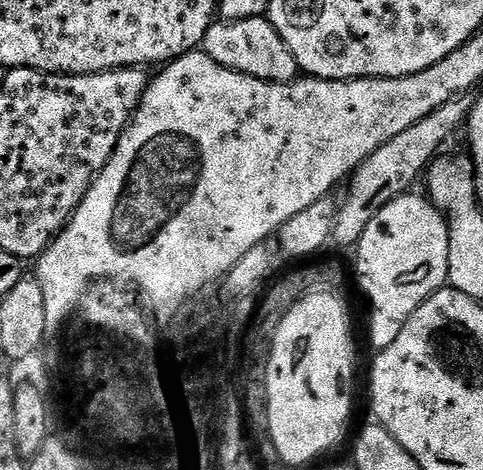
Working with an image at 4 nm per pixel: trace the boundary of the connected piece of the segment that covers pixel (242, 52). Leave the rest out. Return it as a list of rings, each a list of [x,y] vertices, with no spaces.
[[[264,16],[212,23],[204,35],[202,50],[210,58],[214,58],[218,66],[226,66],[230,70],[271,84],[291,84],[298,76],[294,54],[290,54],[278,30],[274,30],[271,20]]]

